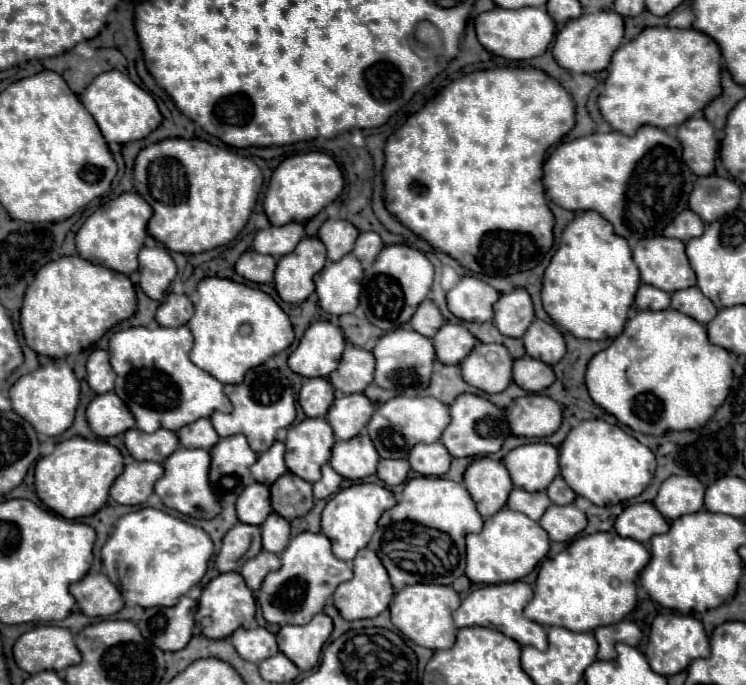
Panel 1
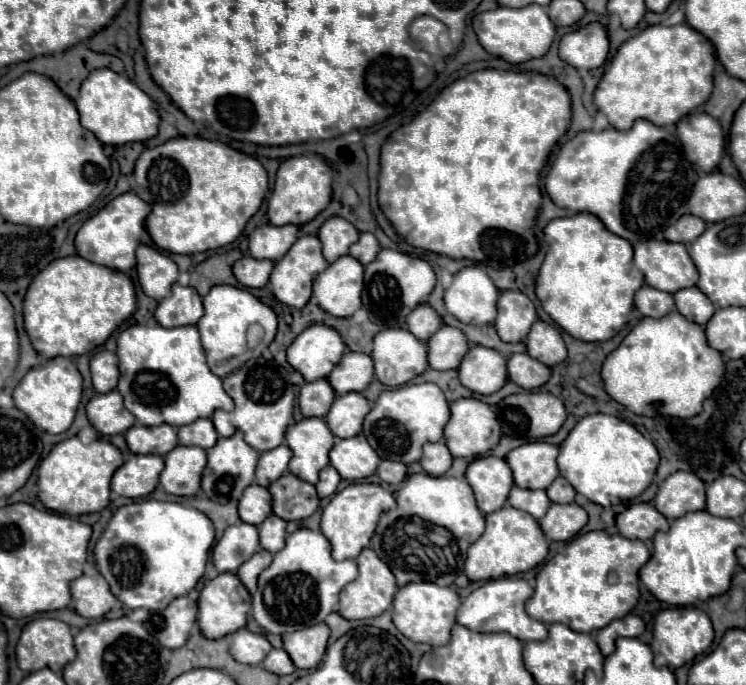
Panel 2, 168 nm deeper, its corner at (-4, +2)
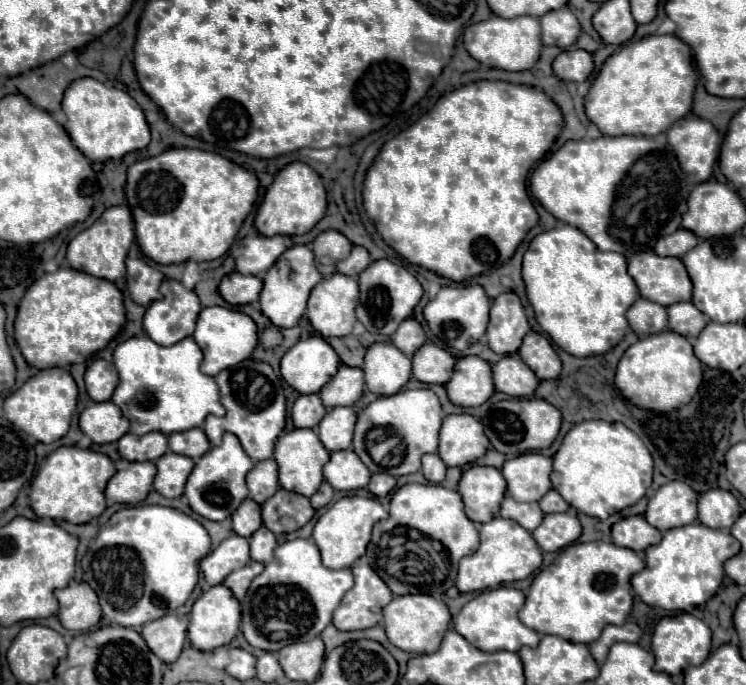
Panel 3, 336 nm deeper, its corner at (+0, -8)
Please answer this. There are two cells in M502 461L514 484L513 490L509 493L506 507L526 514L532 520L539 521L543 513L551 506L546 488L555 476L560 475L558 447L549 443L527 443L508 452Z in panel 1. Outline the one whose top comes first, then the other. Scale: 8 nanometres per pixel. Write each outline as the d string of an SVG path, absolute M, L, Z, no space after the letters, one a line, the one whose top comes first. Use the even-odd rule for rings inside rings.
M549 443L523 444L508 452L502 461L507 471L509 471L514 488L521 488L526 492L546 491L553 478L560 475L558 447Z
M514 488L509 493L506 507L516 512L526 514L532 520L539 521L547 508L551 506L551 500L546 491L526 492L521 488Z

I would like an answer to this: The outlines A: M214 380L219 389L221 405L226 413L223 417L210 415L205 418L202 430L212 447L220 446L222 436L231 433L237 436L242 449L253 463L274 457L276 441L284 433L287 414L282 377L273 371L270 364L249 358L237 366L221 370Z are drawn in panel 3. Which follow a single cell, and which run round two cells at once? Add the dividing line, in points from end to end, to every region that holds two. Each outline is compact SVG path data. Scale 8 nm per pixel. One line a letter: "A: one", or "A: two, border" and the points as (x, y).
A: one

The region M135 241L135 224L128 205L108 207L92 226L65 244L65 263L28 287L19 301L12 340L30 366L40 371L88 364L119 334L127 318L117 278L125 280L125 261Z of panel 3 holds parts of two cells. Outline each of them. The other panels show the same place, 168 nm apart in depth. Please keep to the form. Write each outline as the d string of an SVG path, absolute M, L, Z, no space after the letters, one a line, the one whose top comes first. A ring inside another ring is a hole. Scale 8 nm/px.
M127 204L115 205L106 208L106 210L101 214L101 216L82 232L79 232L71 242L67 242L64 246L64 250L67 247L67 260L64 260L68 267L78 270L80 272L86 272L91 274L91 276L96 276L97 278L104 278L104 280L110 280L113 283L119 282L117 278L121 278L121 281L125 280L126 277L126 258L130 256L129 246L135 246L136 236L135 236L135 224L133 221L133 214L131 209L128 208Z
M61 264L57 271L44 274L29 286L17 309L13 342L20 348L23 358L37 371L61 367L69 368L72 364L88 364L99 350L107 347L124 328L126 323L126 309L123 303L121 286L104 278L91 276Z

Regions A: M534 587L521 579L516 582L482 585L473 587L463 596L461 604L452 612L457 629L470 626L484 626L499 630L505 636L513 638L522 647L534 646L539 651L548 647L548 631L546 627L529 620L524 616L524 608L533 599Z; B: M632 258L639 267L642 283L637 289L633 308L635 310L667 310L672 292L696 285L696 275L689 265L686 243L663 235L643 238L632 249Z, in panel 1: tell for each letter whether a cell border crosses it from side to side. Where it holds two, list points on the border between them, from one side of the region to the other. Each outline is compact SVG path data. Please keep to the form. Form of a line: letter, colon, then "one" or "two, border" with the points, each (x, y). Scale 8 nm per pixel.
A: one
B: two, border (642, 283), (654, 285), (671, 294)

